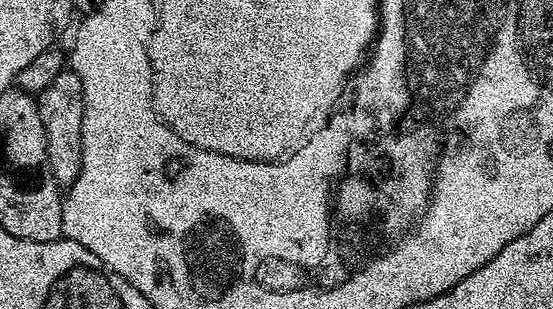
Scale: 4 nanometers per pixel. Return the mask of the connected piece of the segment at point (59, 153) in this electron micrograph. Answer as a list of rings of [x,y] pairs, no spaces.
[[[70,68],[60,71],[38,95],[42,124],[46,128],[46,160],[50,160],[50,172],[61,187],[72,185],[82,168],[82,112],[84,93],[82,80]]]

